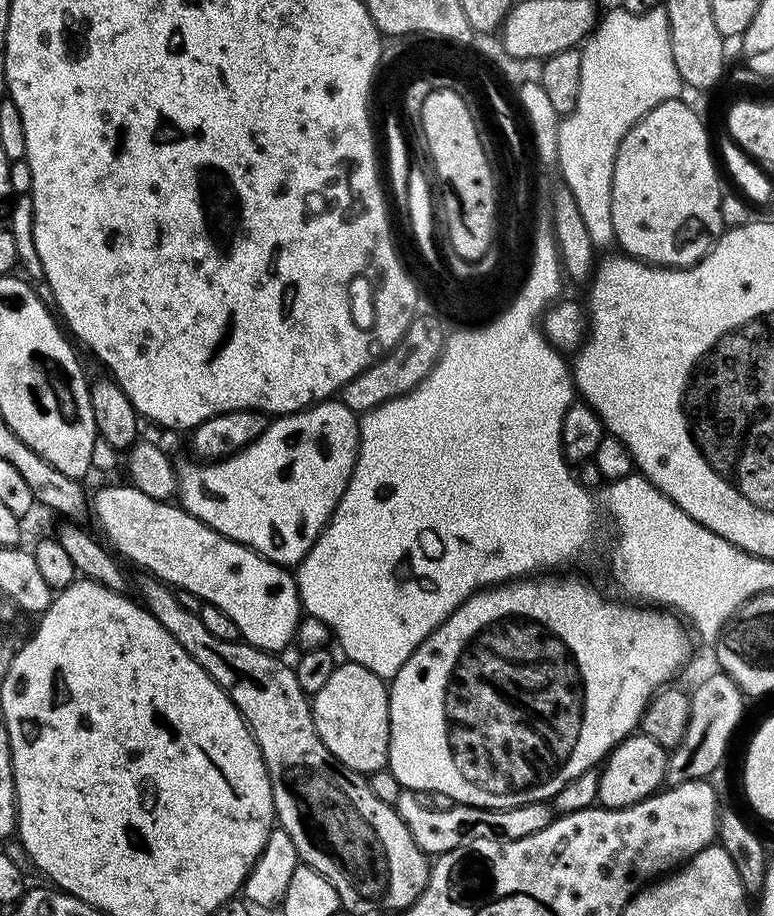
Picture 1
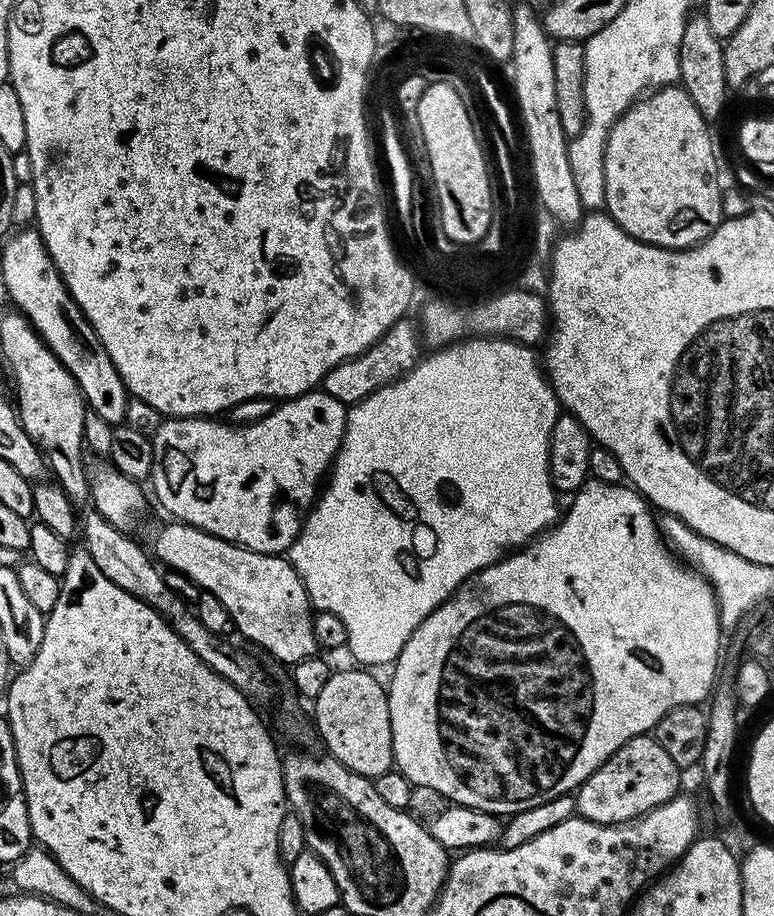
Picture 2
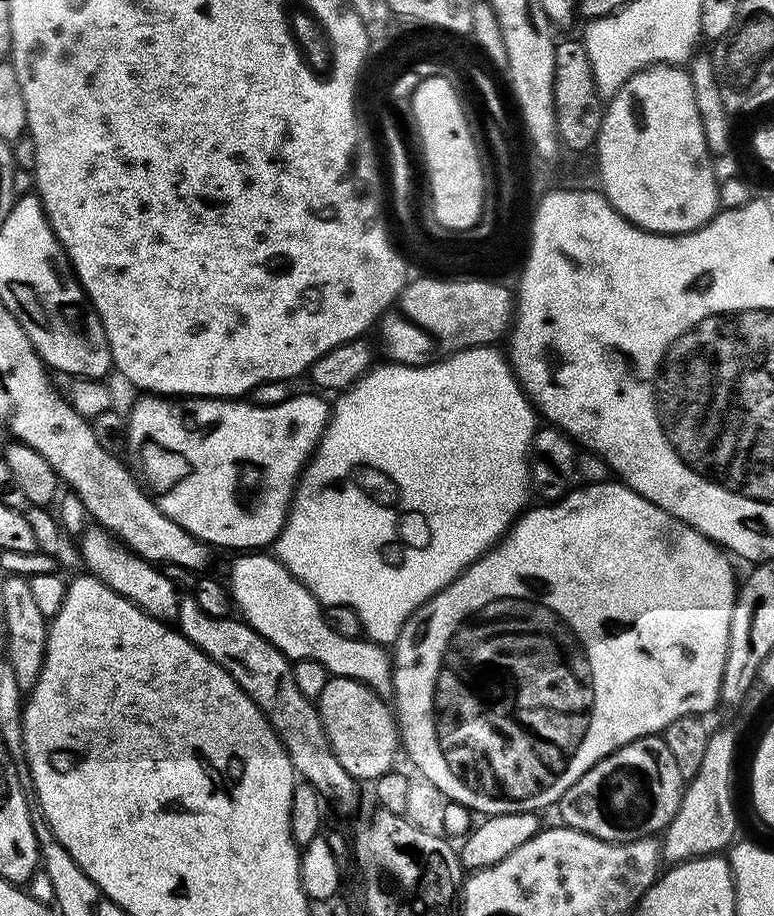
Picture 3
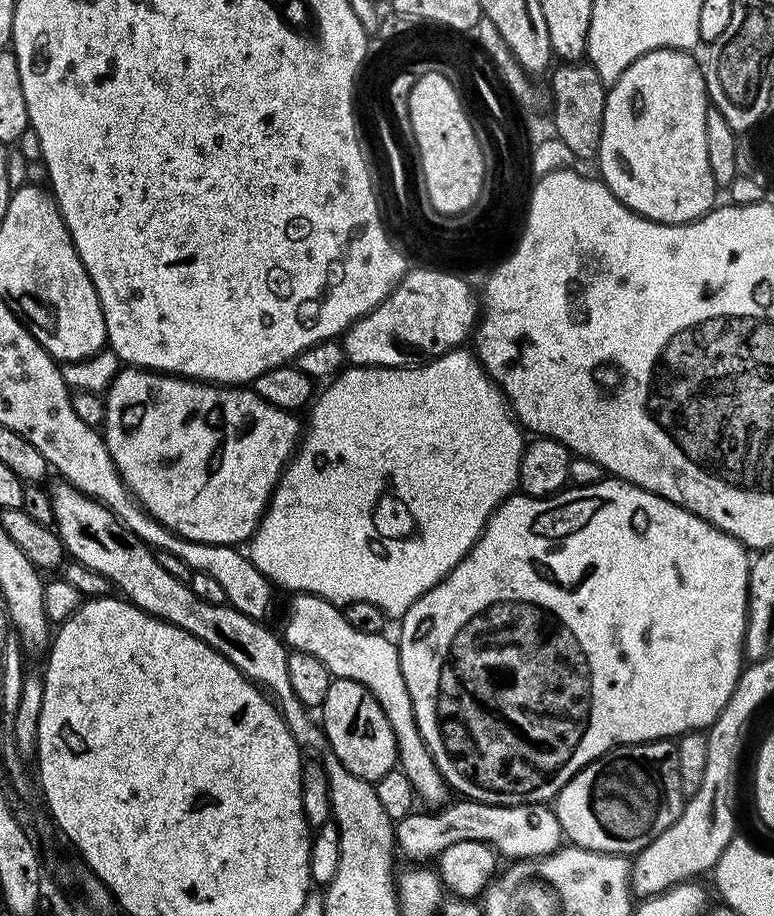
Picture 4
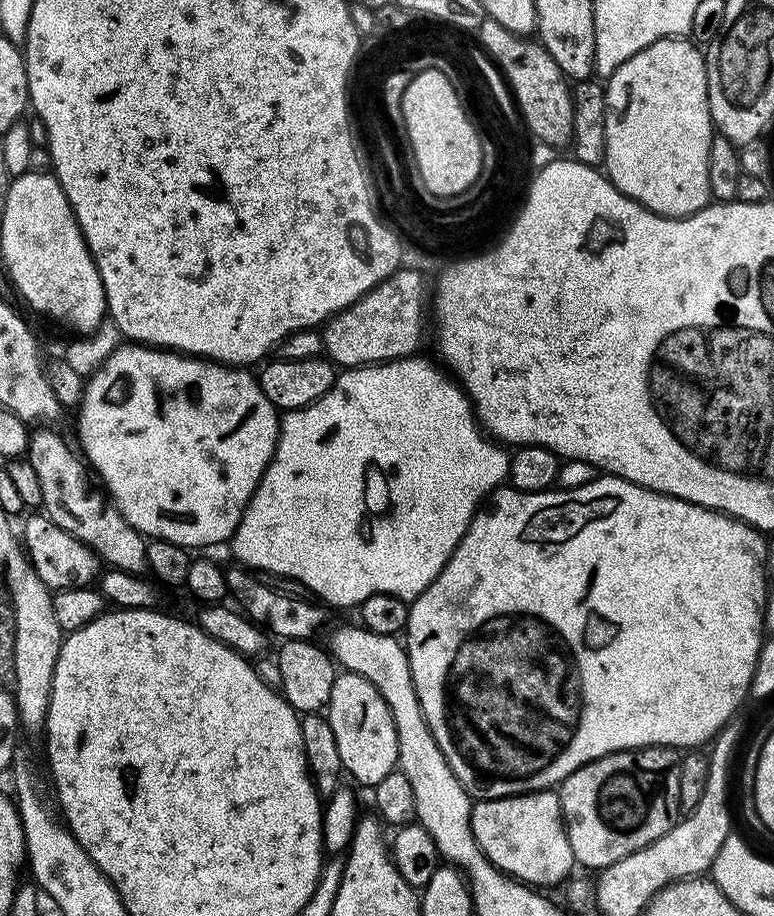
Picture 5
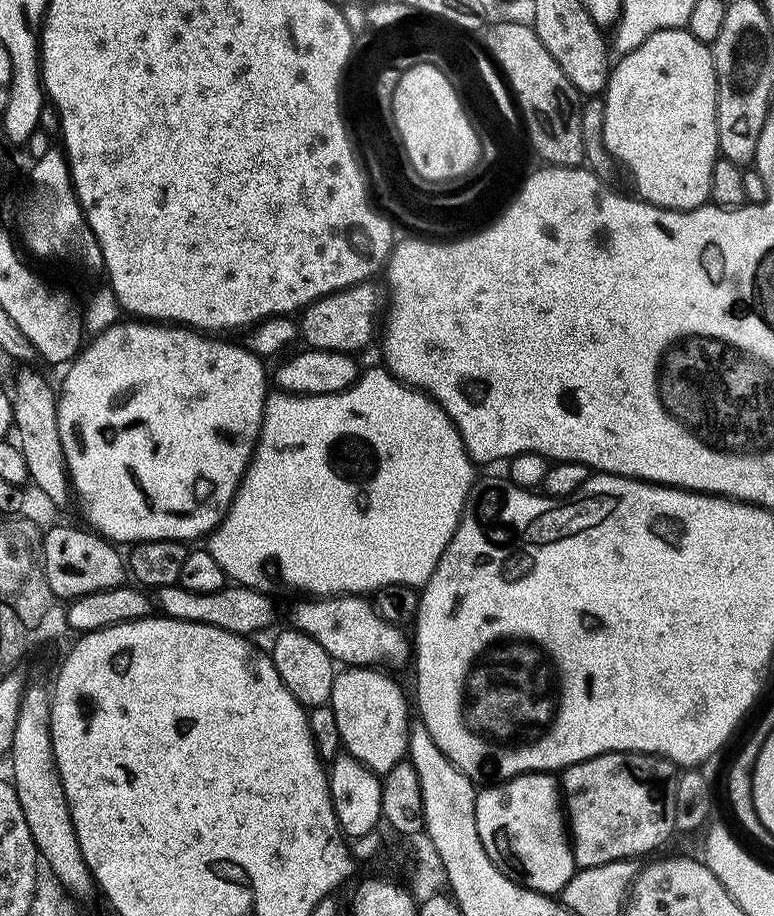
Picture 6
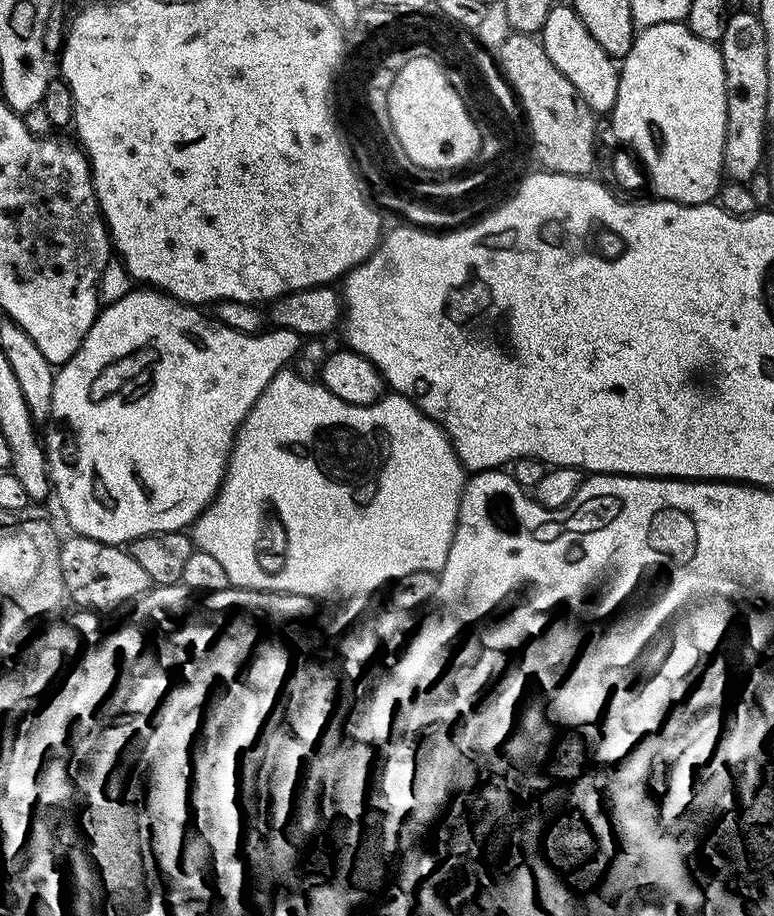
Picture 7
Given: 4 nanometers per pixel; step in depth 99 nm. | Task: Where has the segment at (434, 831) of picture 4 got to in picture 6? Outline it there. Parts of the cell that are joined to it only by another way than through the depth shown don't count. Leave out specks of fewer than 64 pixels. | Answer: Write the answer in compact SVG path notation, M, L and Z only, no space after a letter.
M526 772L513 780L496 782L493 788L481 787L476 793L476 825L478 838L486 846L486 854L502 874L516 880L524 888L545 894L563 893L566 882L578 871L572 853L572 841L566 827L566 809L562 803L562 784L550 772Z

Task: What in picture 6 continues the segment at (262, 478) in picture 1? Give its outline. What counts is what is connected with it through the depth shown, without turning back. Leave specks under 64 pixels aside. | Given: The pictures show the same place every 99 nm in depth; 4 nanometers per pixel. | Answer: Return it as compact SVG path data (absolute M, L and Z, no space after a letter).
M136 318L111 325L104 332L93 335L90 341L92 344L85 343L76 359L67 365L68 373L64 376L64 385L59 385L56 401L58 435L62 438L62 454L66 458L68 479L72 482L75 499L80 499L80 508L89 520L87 523L104 539L124 546L131 546L141 540L196 542L192 540L199 536L207 537L227 514L244 471L252 460L256 440L260 437L264 402L270 395L270 376L264 373L265 361L254 355L243 343L231 344L228 338L213 338L199 330L173 326L167 322L141 322Z

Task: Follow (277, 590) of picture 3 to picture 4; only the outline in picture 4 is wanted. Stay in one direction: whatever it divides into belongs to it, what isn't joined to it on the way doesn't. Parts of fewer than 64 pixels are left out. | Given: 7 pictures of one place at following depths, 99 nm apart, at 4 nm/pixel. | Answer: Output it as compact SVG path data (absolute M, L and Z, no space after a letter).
M296 594L291 597L288 617L284 620L282 639L289 649L314 654L318 662L328 667L333 677L358 682L382 706L396 739L398 768L410 778L416 787L417 797L432 806L440 806L449 799L450 789L442 774L436 769L434 758L422 738L414 718L414 702L410 702L410 690L406 690L406 678L402 678L400 650L384 634L362 634L346 622L343 611L337 605L320 596Z

